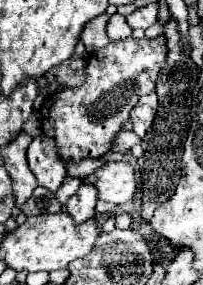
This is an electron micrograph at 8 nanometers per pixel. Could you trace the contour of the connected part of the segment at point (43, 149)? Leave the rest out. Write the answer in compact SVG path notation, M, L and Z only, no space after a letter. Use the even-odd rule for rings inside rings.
M49 136L33 138L33 142L29 144L29 150L27 150L27 162L29 162L31 172L37 178L37 184L47 190L57 192L57 188L61 186L67 172L65 172L63 160L57 154L57 146L55 146L53 138L49 138Z

